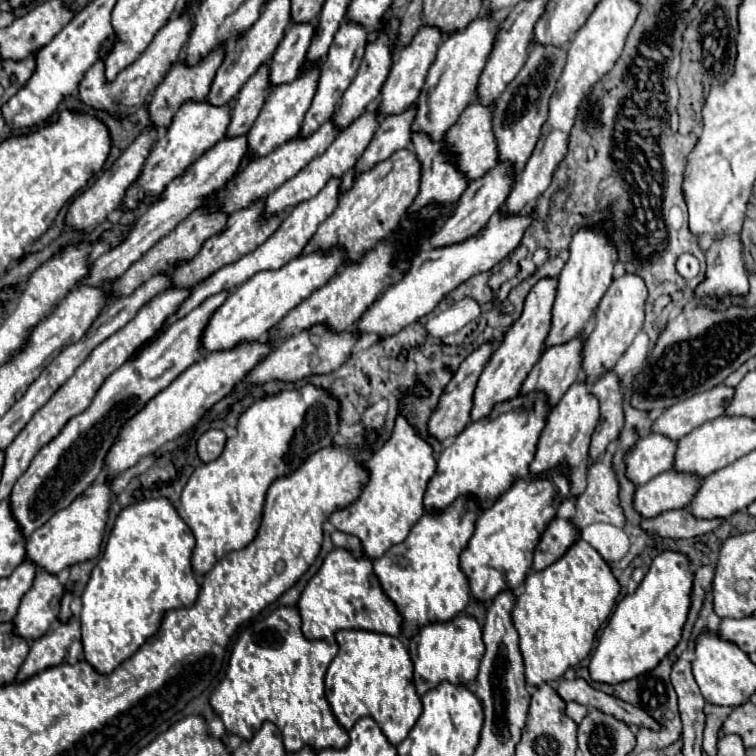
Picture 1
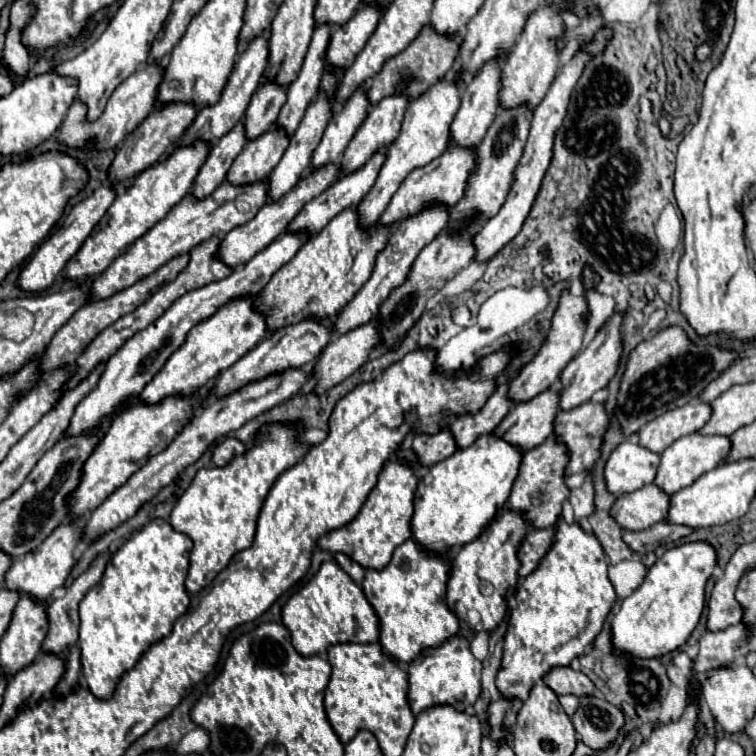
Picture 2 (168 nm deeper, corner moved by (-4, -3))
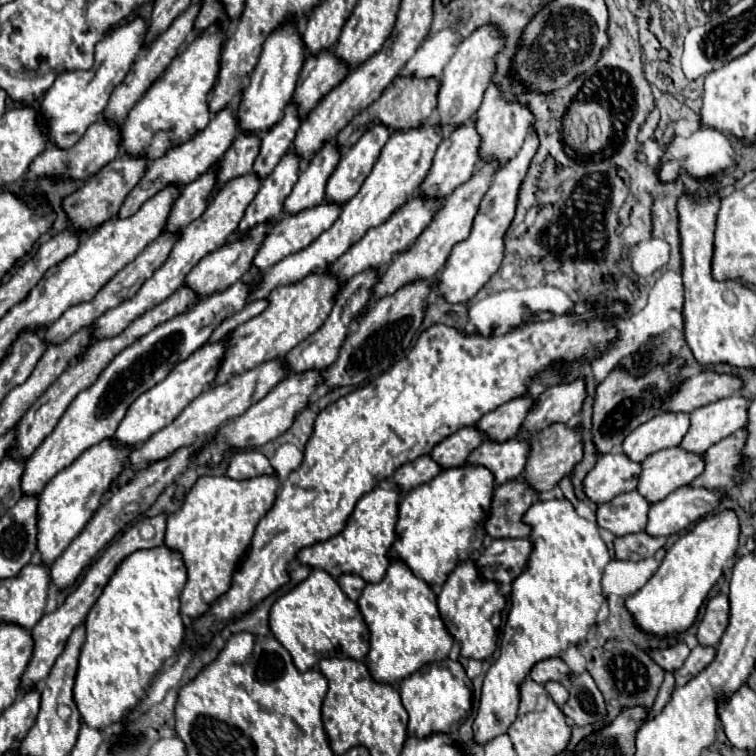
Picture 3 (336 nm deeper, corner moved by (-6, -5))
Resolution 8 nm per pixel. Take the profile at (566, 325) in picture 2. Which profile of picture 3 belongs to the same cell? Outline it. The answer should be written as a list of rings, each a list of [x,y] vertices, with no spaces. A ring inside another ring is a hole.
[[[531,394],[515,398],[499,406],[497,410],[485,414],[475,424],[475,428],[483,428],[483,432],[487,432],[487,440],[509,440],[511,436],[515,436],[515,432],[519,432],[521,422],[525,420],[531,406],[533,406]]]

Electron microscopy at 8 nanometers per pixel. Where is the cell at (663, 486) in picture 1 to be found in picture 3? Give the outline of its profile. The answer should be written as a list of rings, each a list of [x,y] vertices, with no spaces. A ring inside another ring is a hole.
[[[639,492],[619,494],[597,506],[597,524],[615,536],[643,532],[647,524],[647,510],[649,502]]]

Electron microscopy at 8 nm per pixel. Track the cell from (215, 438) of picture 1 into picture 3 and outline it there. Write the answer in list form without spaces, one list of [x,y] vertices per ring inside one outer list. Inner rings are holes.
[[[241,450],[237,452],[231,462],[229,462],[229,470],[227,476],[233,480],[249,480],[255,476],[275,476],[275,468],[269,464],[269,460],[257,452],[257,450]]]

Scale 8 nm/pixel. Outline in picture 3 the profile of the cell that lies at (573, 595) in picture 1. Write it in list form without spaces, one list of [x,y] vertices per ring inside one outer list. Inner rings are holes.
[[[567,498],[531,504],[523,514],[523,522],[531,526],[529,540],[533,550],[527,568],[513,580],[511,610],[503,630],[501,654],[485,674],[481,704],[473,722],[473,740],[479,746],[505,734],[515,722],[519,684],[529,676],[529,670],[545,658],[559,656],[569,644],[585,640],[605,602],[601,574],[611,556],[607,544],[599,536],[597,524],[581,518]]]

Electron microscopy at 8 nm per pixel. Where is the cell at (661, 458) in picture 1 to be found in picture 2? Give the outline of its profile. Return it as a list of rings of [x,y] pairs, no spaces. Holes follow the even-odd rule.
[[[637,442],[619,444],[605,466],[607,488],[613,494],[633,492],[645,484],[651,484],[657,476],[661,454],[645,450]]]

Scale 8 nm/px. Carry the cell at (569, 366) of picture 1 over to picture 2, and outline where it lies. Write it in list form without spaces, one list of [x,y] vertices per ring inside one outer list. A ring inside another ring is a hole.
[[[547,388],[527,402],[519,402],[509,410],[503,422],[495,428],[495,434],[521,446],[521,450],[531,450],[539,446],[547,436],[553,434],[553,422],[559,412],[559,390]]]

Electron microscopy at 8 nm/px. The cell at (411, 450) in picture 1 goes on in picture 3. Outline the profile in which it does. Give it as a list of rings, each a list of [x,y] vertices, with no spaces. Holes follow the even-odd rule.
[[[373,488],[367,492],[359,502],[355,504],[345,528],[325,540],[317,542],[313,546],[303,548],[297,554],[299,564],[311,566],[311,568],[321,568],[333,578],[339,578],[343,574],[355,574],[361,576],[367,584],[375,584],[383,580],[385,570],[389,568],[389,558],[387,552],[391,544],[395,542],[395,522],[397,522],[397,504],[399,504],[399,492],[393,488]]]

